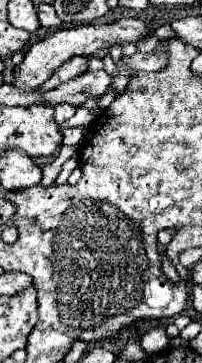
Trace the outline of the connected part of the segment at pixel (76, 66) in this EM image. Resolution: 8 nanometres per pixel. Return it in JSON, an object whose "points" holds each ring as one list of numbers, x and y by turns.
{"points":[[72,57,68,59,66,63,62,63,60,67,56,67,52,71,52,77,44,81,44,85,40,85,42,89,56,89,60,83,64,81,70,81,74,79,76,75,84,73,86,71,86,63,88,63,88,57]]}

